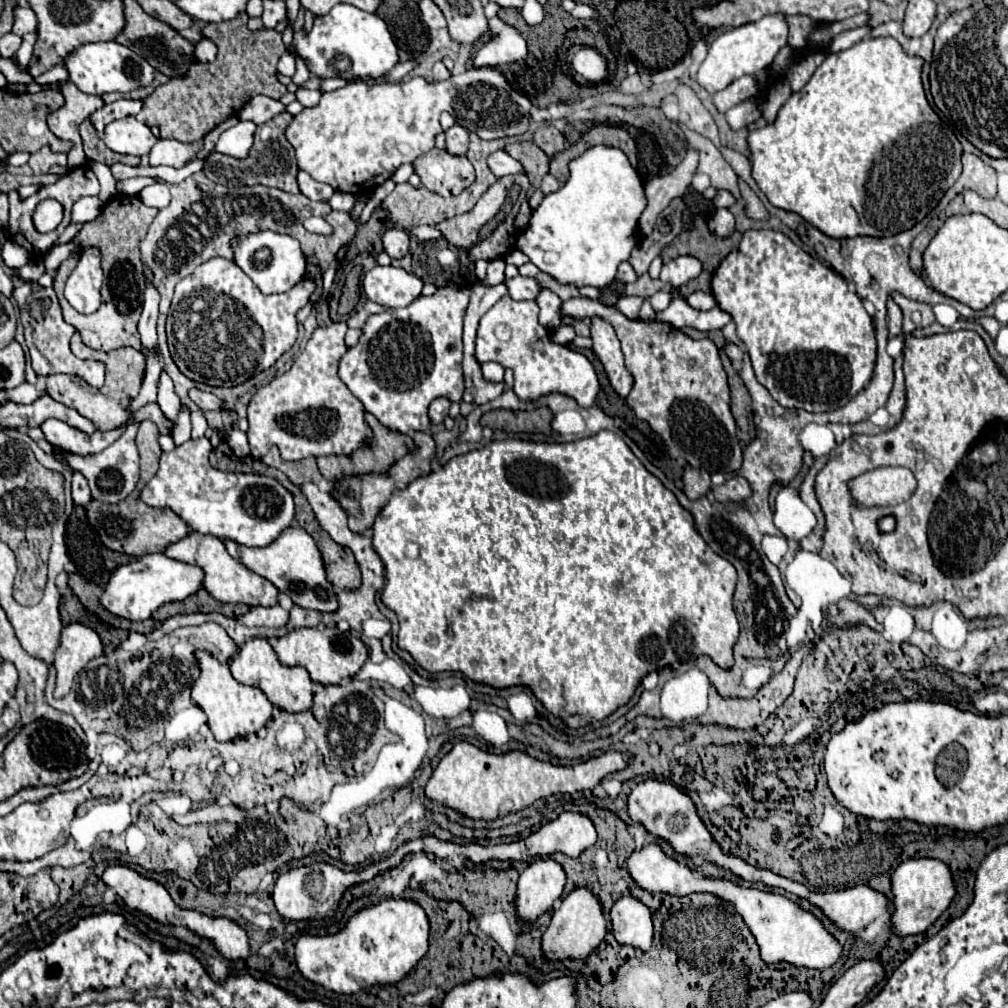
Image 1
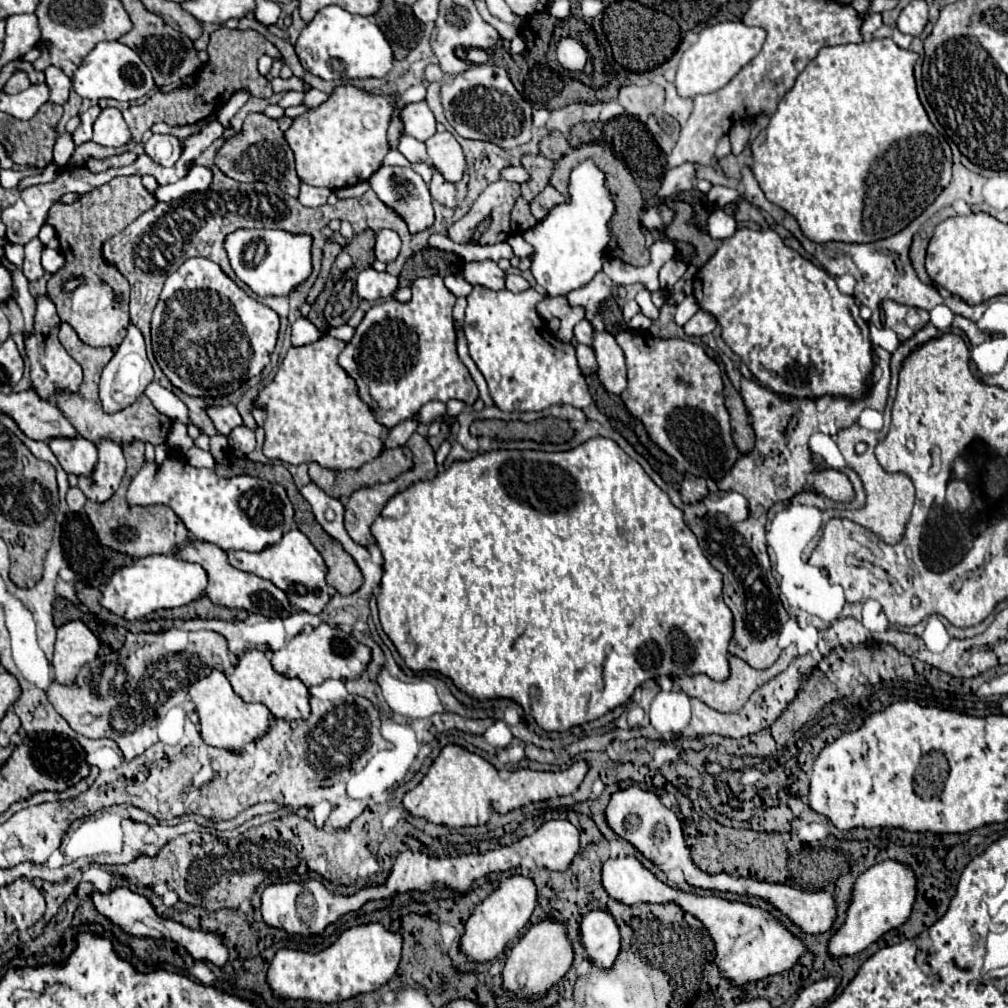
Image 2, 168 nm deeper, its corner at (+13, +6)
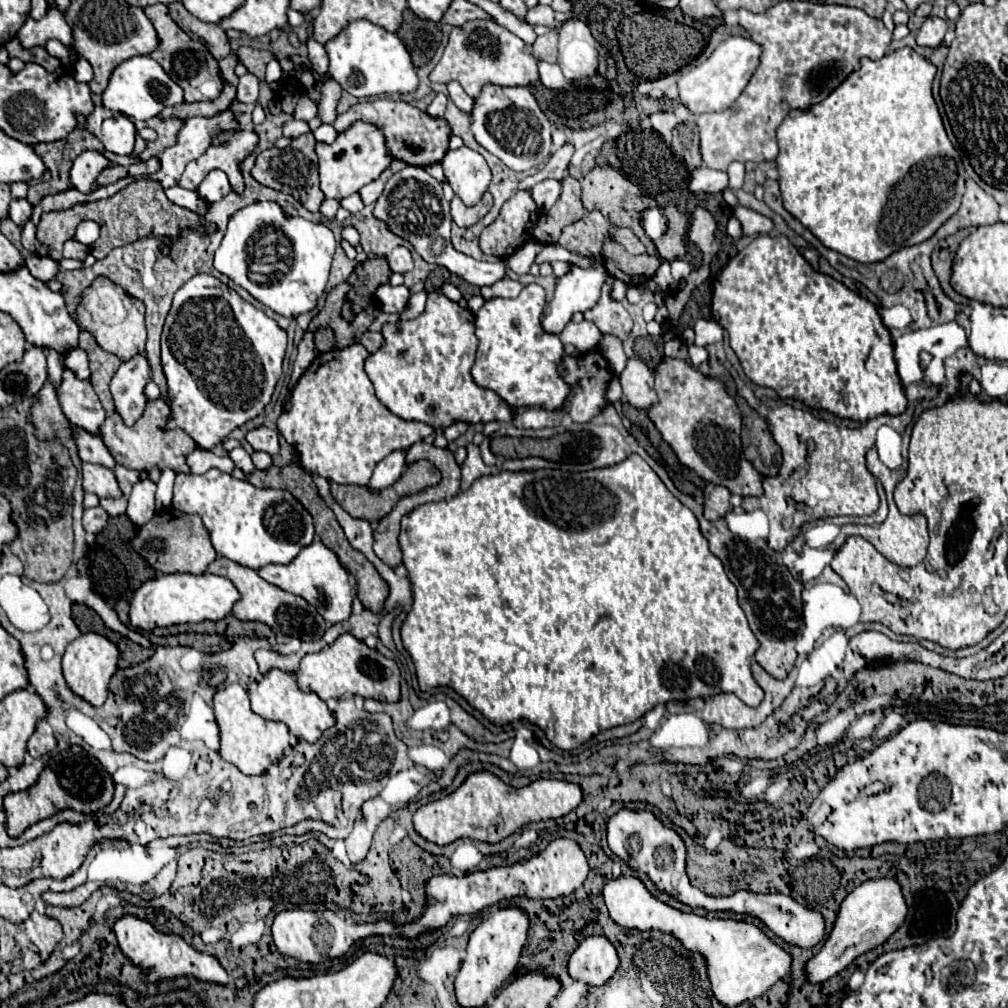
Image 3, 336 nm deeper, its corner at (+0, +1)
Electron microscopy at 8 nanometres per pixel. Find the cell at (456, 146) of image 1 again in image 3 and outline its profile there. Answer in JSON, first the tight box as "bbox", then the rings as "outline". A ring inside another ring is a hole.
{"bbox":[441,147,491,205],"outline":[[[469,147],[449,149],[441,161],[447,181],[465,205],[475,205],[491,183],[491,169],[483,155]]]}

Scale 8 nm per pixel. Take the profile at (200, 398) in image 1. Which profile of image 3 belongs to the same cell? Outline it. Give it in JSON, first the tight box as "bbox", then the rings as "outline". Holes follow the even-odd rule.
{"bbox":[245,427,279,455],"outline":[[[255,427],[251,431],[247,431],[245,439],[251,443],[251,447],[255,451],[265,451],[269,455],[275,455],[279,451],[279,439],[277,433],[271,431],[269,427]]]}

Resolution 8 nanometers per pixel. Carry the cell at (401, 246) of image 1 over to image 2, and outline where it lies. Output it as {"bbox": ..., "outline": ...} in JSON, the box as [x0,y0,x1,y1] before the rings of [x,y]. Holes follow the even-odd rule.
{"bbox":[374,230,400,264],"outline":[[[380,230],[376,234],[374,250],[376,250],[376,258],[380,262],[386,262],[386,264],[394,262],[398,252],[400,252],[400,236],[392,230]]]}

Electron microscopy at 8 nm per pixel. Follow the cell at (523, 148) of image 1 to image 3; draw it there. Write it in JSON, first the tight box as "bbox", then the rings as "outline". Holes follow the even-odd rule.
{"bbox":[533,175,585,243],"outline":[[[571,175],[561,179],[561,197],[553,207],[545,209],[533,225],[533,237],[539,243],[557,243],[563,225],[567,225],[567,221],[575,221],[579,213],[585,213],[579,201],[579,193],[581,185],[577,179],[573,179]]]}

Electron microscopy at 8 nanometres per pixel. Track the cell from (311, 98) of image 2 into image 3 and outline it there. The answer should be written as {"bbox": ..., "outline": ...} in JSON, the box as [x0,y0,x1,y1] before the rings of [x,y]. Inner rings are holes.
{"bbox":[333,99,451,167],"outline":[[[377,99],[377,101],[357,103],[357,105],[349,107],[345,113],[339,113],[333,127],[337,131],[343,131],[343,129],[347,129],[347,125],[351,125],[351,121],[357,121],[357,119],[375,121],[375,125],[379,125],[385,131],[389,153],[411,165],[425,167],[429,163],[437,163],[443,159],[443,153],[449,149],[449,137],[451,137],[449,123],[443,117],[435,119],[435,117],[427,115],[425,111],[419,111],[417,107],[413,107],[411,103],[405,103],[405,101]]]}

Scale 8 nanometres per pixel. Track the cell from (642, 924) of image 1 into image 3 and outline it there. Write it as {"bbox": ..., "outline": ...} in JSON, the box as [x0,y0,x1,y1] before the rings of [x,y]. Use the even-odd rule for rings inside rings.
{"bbox":[569,935,619,985],"outline":[[[589,935],[569,959],[569,975],[589,985],[603,985],[619,967],[615,945],[603,935]]]}

